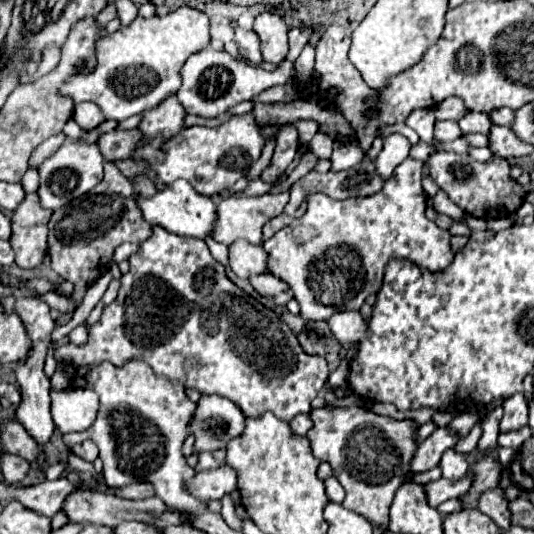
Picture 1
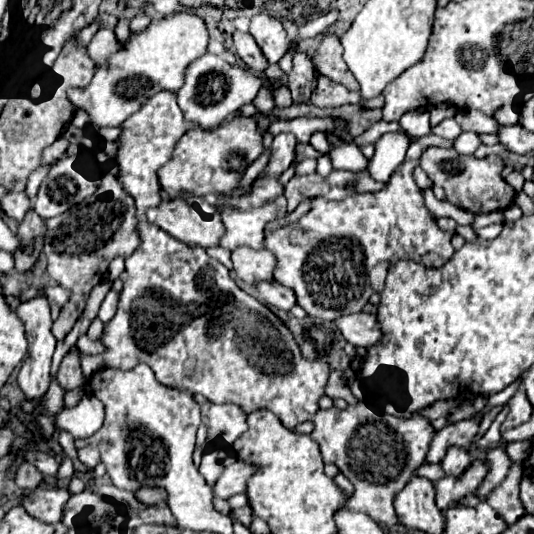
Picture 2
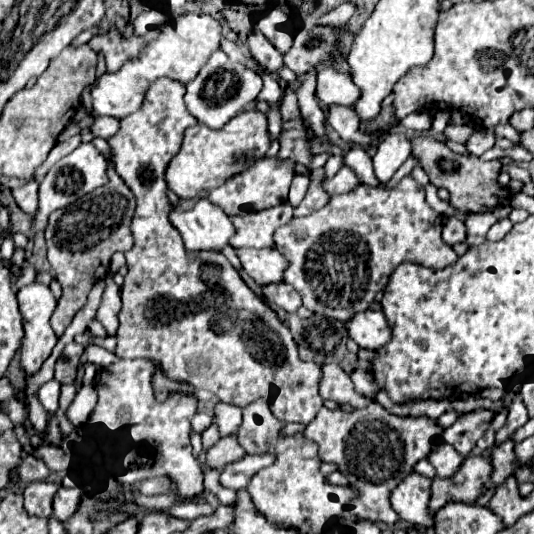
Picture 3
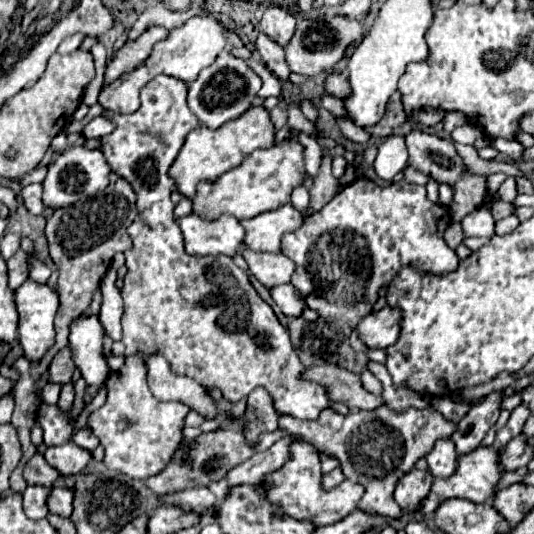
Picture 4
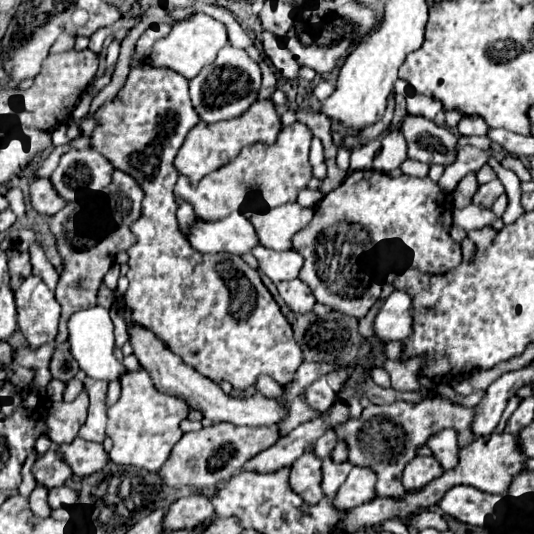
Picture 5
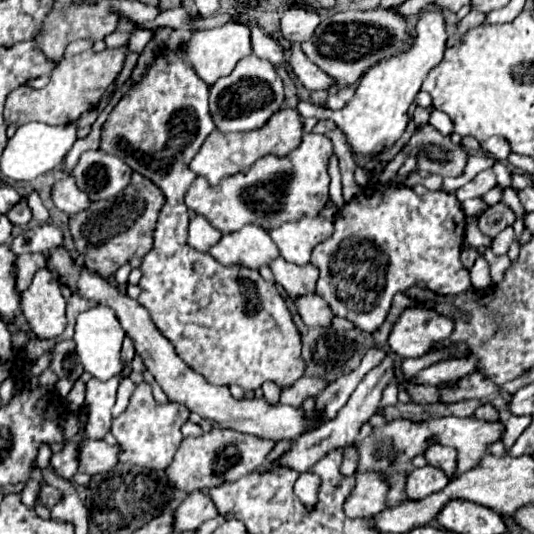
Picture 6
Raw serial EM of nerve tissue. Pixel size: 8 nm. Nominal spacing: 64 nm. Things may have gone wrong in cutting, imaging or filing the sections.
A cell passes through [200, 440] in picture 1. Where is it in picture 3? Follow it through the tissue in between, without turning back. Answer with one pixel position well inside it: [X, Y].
[228, 417]

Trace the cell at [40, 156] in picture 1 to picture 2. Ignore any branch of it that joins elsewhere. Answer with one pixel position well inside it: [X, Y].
[55, 152]

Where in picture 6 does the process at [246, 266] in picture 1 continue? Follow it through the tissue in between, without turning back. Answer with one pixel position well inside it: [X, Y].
[296, 279]

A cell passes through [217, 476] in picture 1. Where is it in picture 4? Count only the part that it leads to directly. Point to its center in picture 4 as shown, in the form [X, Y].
[249, 473]

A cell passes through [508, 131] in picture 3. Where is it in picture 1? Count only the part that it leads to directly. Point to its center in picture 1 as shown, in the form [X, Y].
[474, 123]

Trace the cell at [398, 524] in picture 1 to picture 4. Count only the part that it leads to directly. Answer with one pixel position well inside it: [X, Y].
[410, 492]

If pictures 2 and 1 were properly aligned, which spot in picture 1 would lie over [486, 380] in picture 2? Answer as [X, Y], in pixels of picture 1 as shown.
[484, 383]

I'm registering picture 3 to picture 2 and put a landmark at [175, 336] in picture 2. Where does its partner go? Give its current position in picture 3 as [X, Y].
[174, 331]

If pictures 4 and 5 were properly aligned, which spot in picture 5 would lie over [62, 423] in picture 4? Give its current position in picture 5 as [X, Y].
[67, 421]

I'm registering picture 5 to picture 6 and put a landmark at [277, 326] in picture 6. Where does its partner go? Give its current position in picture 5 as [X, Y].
[269, 315]

